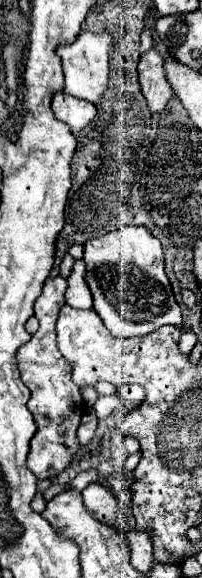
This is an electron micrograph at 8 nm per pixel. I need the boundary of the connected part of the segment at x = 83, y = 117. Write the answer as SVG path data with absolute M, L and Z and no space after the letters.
M56 92L52 98L52 110L58 120L68 124L72 130L82 130L96 116L96 106L88 100L78 100L76 96L66 96Z

